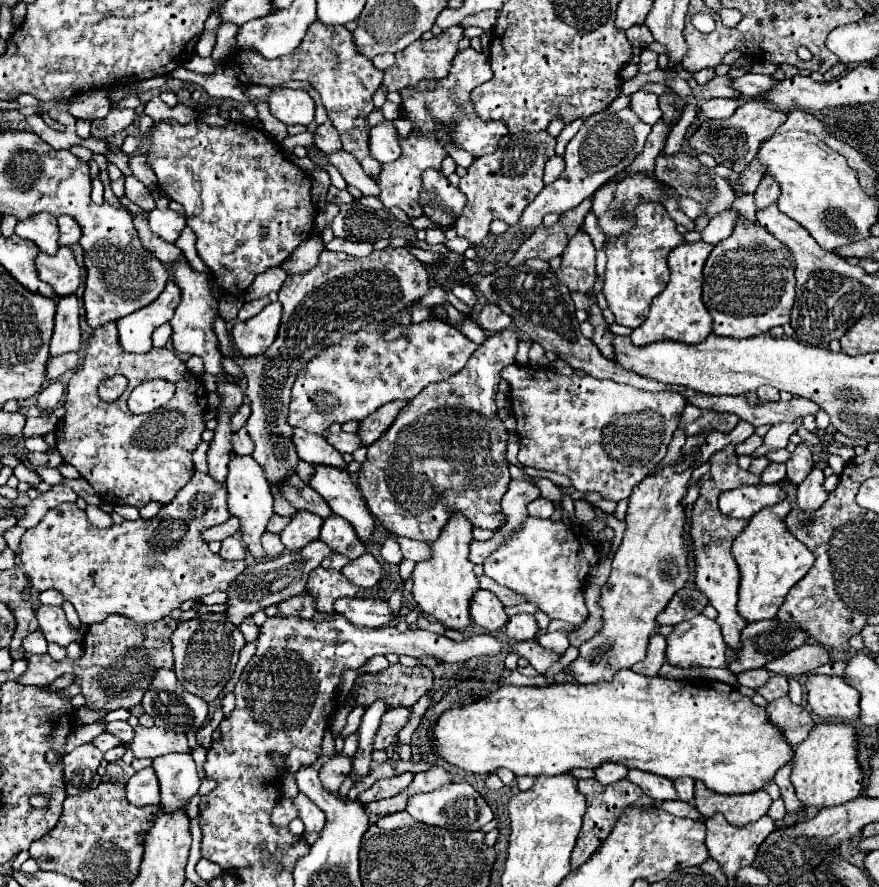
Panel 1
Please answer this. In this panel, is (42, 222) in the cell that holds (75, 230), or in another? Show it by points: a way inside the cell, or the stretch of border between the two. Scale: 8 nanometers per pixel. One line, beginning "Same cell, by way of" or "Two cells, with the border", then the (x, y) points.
Two cells, with the border (58, 218), (58, 226), (60, 231), (58, 244), (60, 246)

